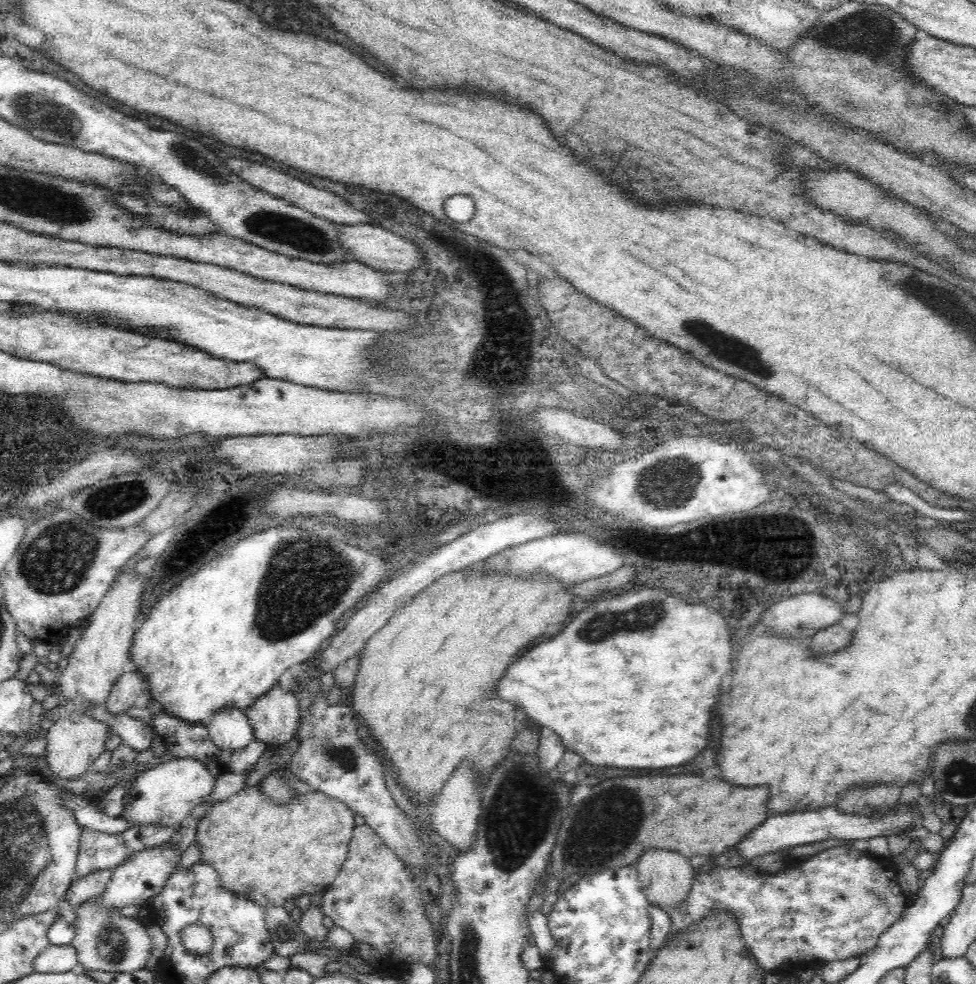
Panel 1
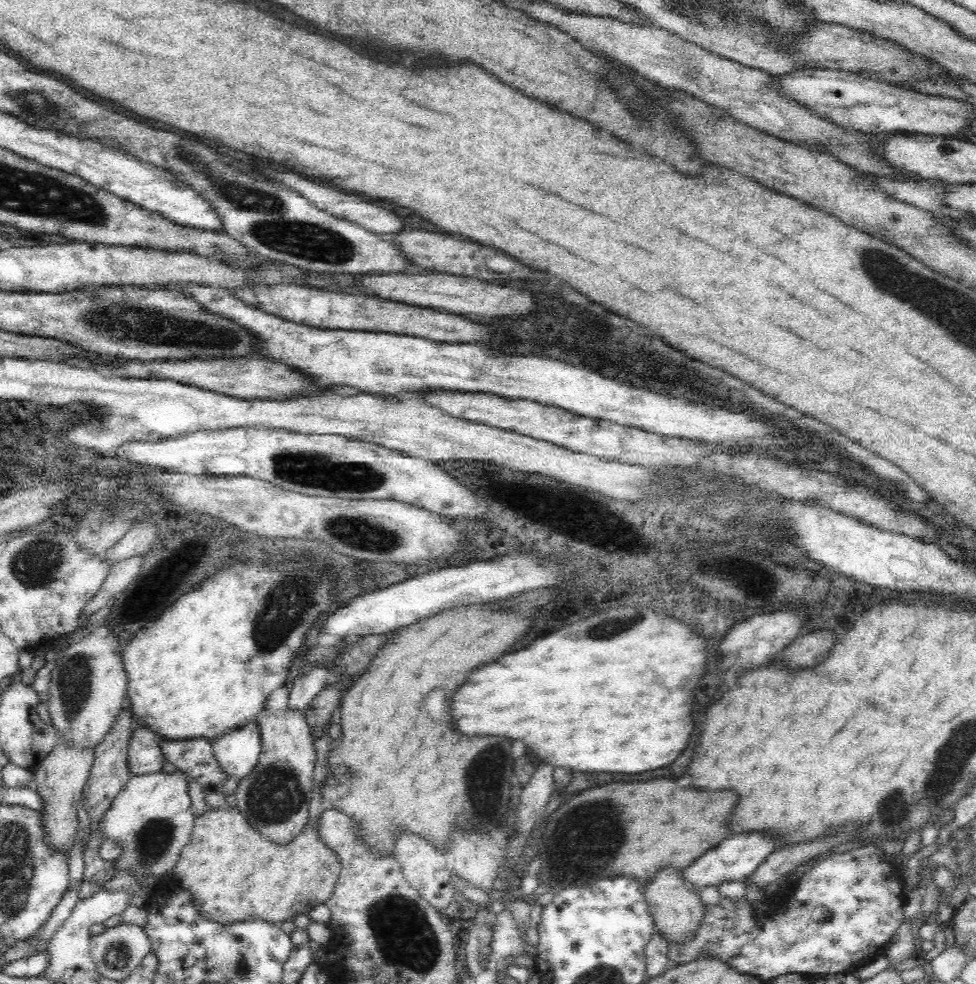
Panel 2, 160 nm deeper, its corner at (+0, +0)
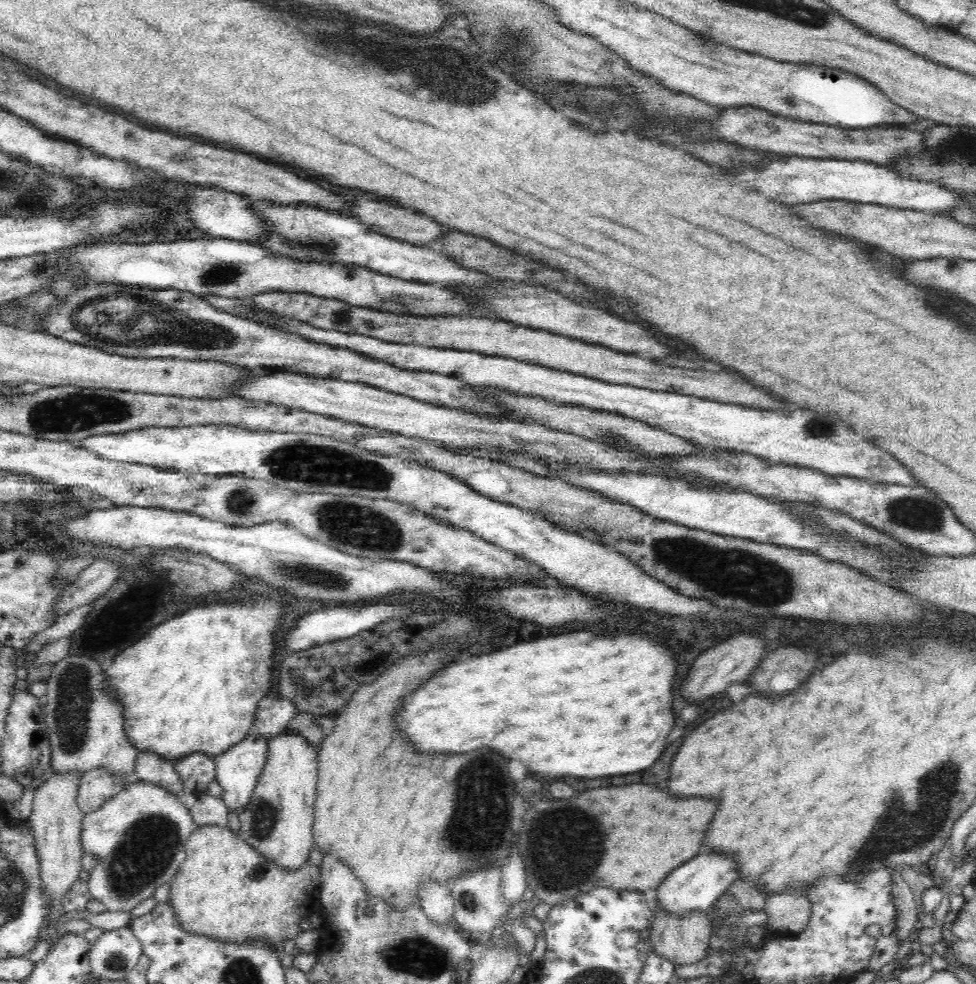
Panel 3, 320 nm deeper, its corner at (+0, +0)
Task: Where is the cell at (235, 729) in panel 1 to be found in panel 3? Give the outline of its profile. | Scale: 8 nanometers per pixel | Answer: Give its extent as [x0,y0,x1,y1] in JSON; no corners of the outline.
[214,730,267,816]

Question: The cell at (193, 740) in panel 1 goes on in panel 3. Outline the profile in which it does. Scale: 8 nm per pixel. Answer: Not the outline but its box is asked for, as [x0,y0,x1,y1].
[174,753,228,828]

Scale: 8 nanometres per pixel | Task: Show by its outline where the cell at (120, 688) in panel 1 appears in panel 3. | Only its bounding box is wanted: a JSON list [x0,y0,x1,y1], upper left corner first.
[77,769,127,815]

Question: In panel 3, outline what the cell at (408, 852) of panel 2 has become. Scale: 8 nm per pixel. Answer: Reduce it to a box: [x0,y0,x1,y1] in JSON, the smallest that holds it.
[419,883,455,926]

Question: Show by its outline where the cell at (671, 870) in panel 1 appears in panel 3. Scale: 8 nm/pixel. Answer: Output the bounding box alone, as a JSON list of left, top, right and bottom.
[649,909,712,966]

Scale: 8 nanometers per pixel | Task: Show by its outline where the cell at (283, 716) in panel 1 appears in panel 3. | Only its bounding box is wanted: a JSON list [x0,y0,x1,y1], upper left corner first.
[240,734,318,870]

